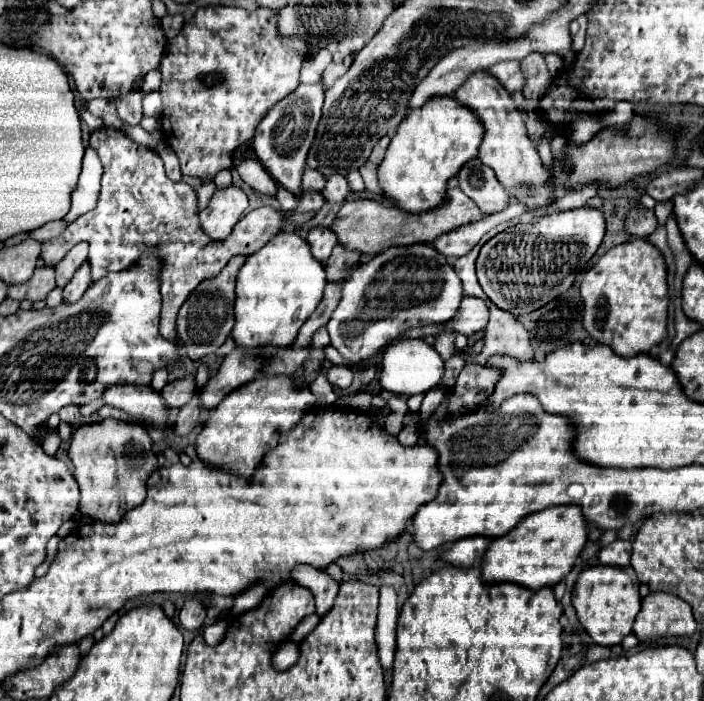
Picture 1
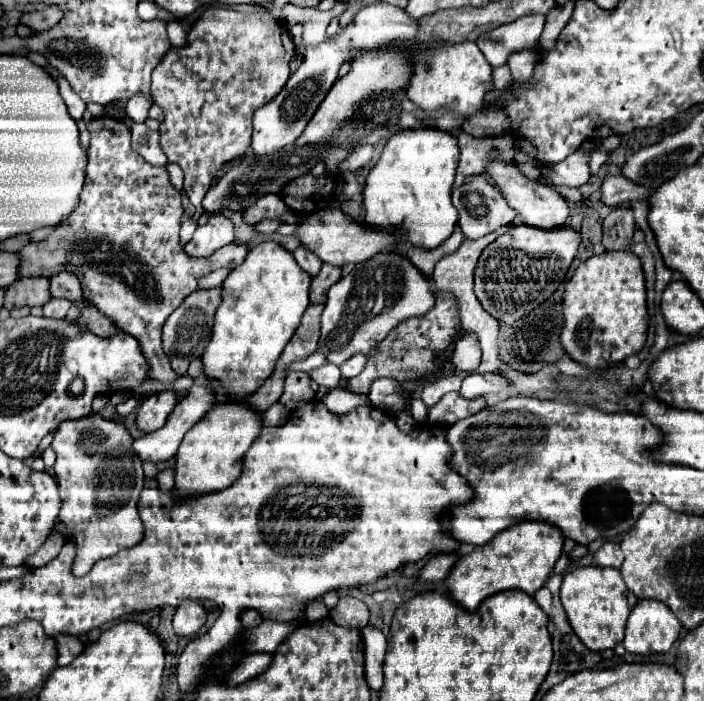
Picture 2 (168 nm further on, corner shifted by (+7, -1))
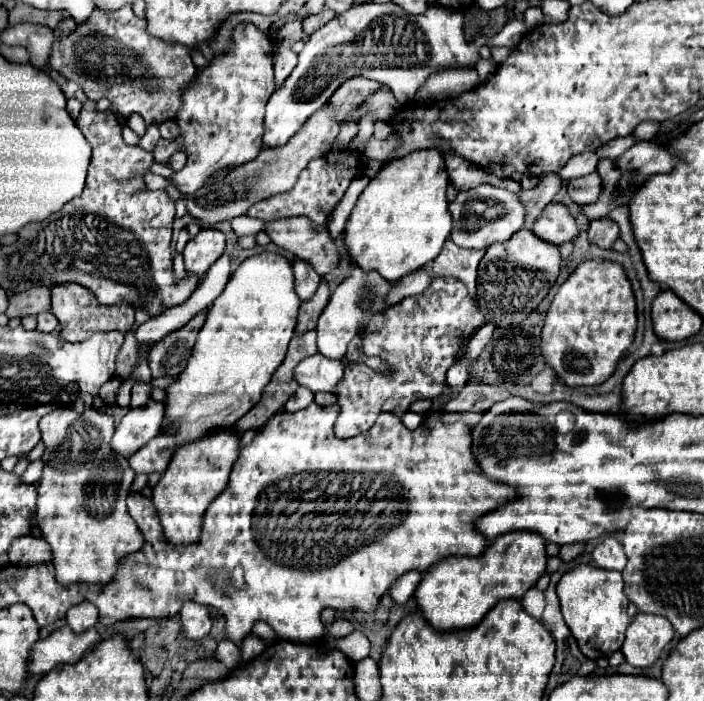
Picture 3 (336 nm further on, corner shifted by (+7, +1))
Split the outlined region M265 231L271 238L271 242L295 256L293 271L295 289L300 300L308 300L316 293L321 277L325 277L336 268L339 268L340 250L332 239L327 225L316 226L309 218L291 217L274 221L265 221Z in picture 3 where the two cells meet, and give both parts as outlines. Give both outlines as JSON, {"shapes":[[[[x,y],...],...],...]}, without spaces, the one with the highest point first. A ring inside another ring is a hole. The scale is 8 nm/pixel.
{"shapes":[[[[291,217],[265,221],[265,231],[270,236],[271,242],[291,252],[295,258],[308,261],[320,277],[325,277],[325,275],[339,268],[342,256],[340,256],[340,250],[338,250],[335,240],[332,239],[327,225],[316,226],[309,218]]],[[[295,258],[293,263],[295,289],[300,300],[308,300],[316,293],[321,277],[315,272],[308,261]]]]}

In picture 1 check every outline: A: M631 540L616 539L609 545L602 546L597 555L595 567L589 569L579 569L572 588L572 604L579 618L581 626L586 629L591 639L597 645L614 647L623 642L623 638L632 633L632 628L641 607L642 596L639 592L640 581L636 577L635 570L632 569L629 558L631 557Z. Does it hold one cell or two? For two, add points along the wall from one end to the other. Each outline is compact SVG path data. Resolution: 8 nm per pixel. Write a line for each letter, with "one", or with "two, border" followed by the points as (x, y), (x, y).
A: two, border (596, 562), (612, 565), (628, 566)

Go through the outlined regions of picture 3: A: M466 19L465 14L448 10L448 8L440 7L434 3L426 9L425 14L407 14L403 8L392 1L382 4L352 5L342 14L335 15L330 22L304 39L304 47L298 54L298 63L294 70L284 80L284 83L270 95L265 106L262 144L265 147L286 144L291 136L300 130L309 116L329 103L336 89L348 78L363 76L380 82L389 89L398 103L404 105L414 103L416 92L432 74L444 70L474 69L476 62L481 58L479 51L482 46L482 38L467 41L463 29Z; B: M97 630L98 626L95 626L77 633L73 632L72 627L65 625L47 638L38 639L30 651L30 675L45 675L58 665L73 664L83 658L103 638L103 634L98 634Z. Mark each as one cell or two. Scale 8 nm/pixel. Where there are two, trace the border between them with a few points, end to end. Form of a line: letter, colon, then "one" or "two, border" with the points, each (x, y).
A: one
B: one

